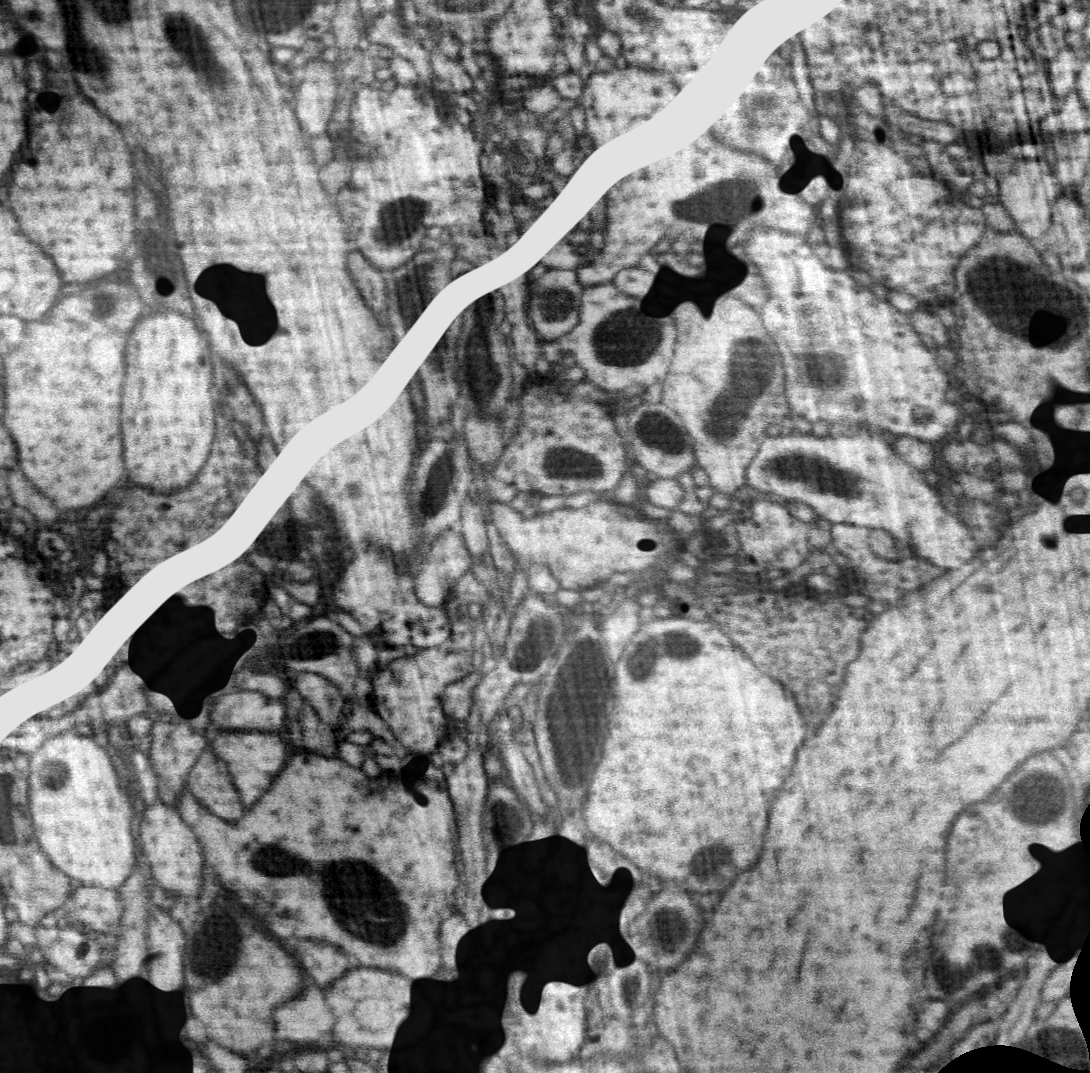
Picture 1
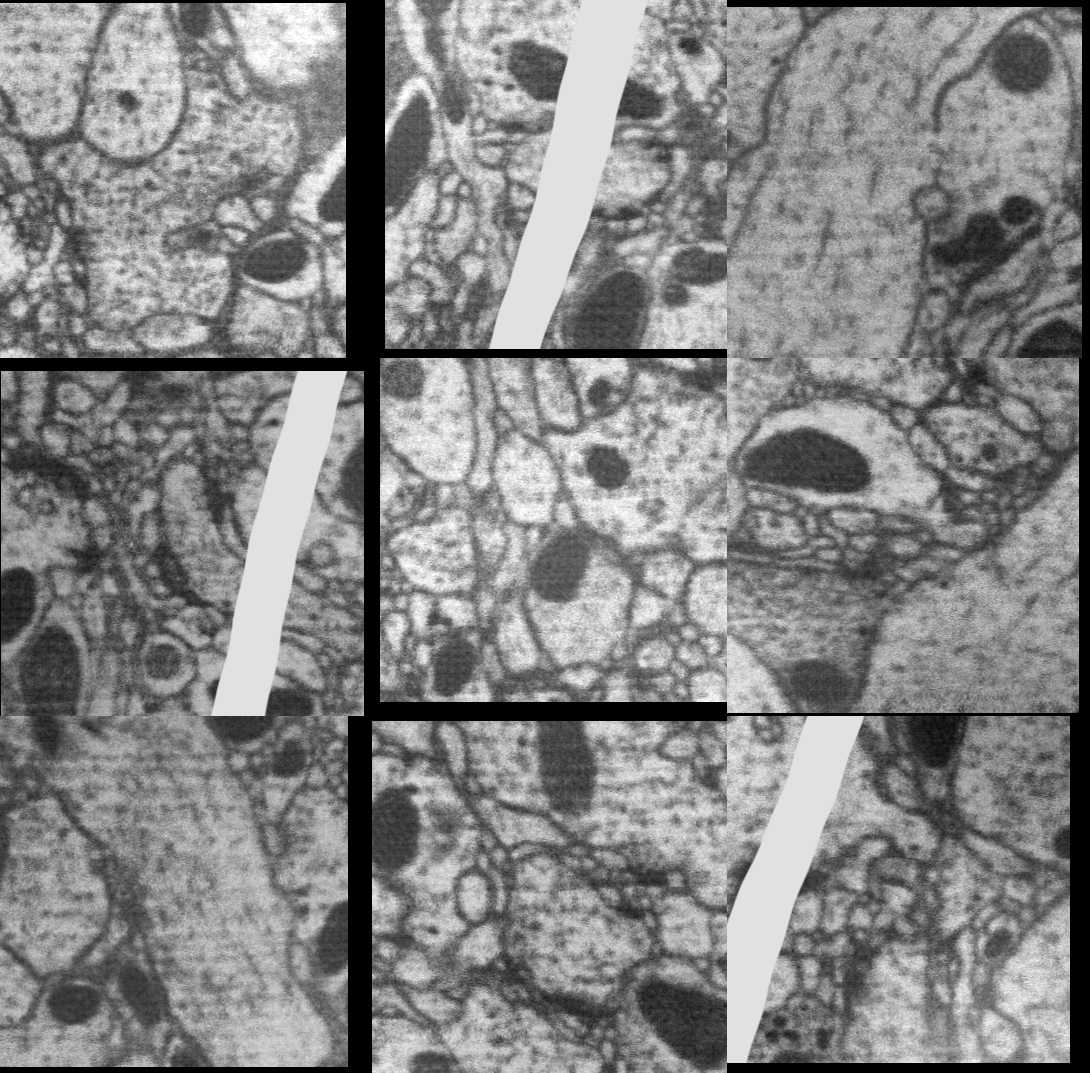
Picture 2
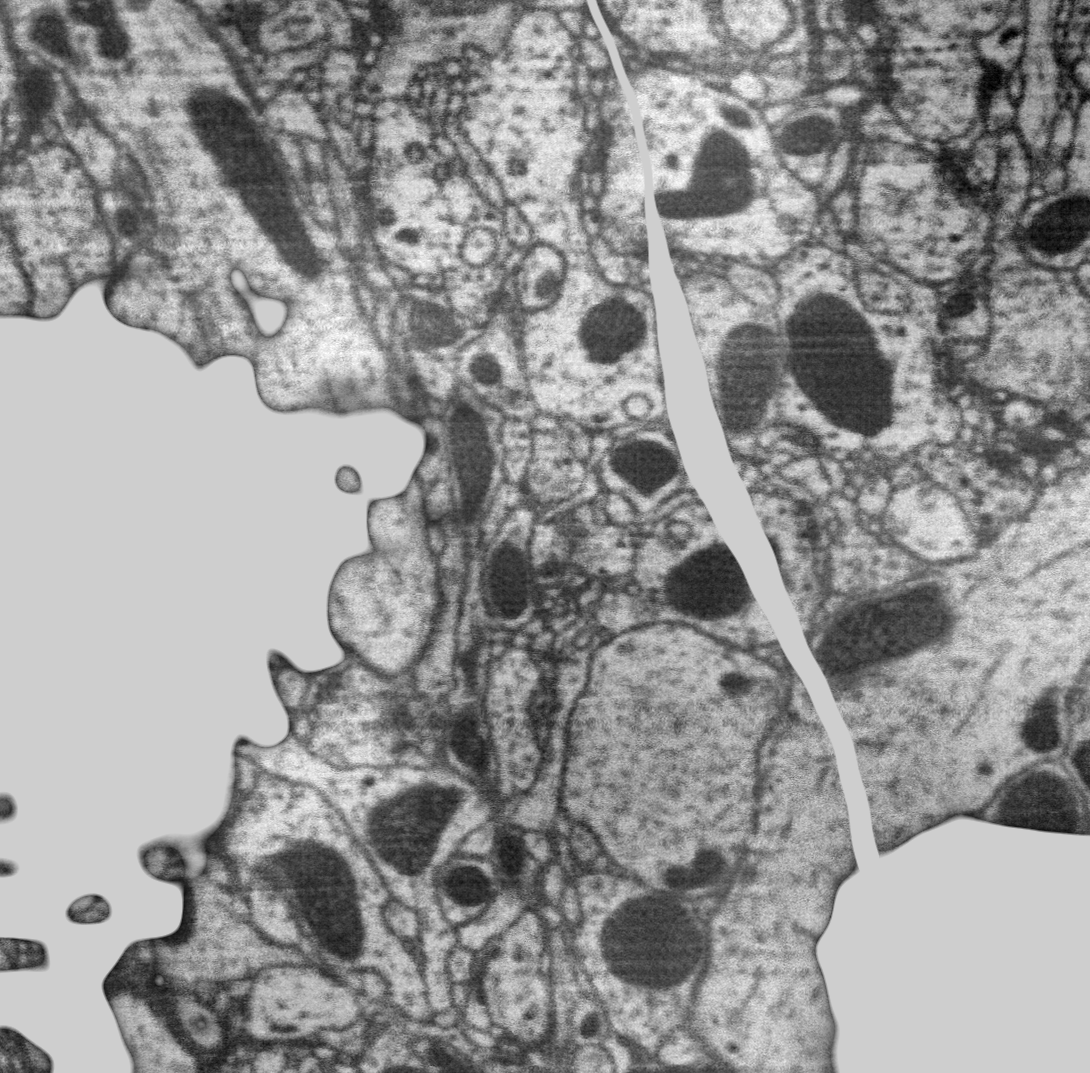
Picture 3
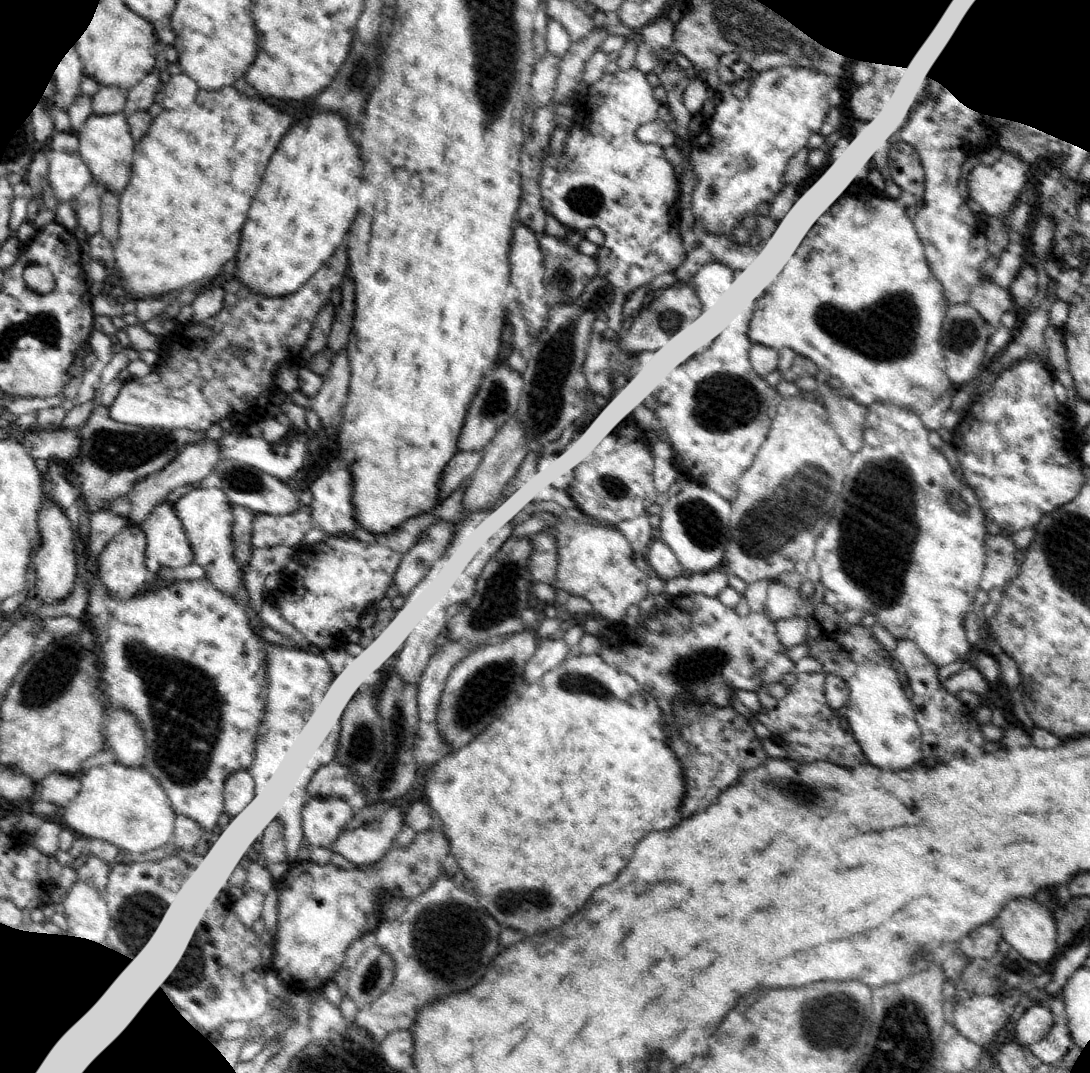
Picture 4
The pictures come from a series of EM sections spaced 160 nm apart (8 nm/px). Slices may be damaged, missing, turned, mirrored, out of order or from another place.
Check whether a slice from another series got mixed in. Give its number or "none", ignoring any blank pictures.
none

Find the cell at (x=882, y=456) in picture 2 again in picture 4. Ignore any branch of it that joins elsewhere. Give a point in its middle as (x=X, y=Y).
(x=881, y=718)

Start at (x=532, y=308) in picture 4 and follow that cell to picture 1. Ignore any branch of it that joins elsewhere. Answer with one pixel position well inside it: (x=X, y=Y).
(x=370, y=282)

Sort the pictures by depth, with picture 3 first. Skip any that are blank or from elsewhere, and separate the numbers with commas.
3, 4, 1, 2

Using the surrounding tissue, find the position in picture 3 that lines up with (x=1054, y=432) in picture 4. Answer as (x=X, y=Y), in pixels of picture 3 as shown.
(x=937, y=175)

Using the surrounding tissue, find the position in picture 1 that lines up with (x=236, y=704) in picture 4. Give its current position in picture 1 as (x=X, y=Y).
(x=397, y=865)

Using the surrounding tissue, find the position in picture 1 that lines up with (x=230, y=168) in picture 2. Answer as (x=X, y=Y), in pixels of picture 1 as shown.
(x=281, y=542)

